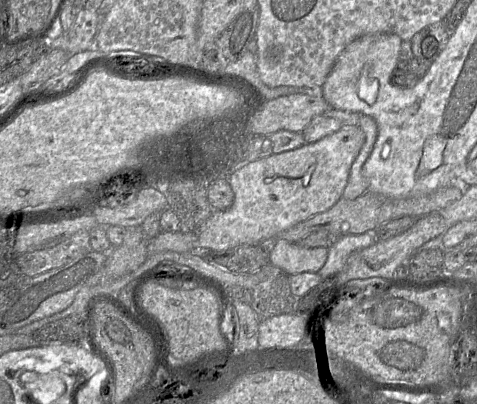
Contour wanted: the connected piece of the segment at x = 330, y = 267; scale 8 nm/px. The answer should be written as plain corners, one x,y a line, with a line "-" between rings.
372,232
339,237
336,242
328,248
326,261
318,272
322,281
335,276
343,268
348,257
353,252
369,247
376,241
377,239

